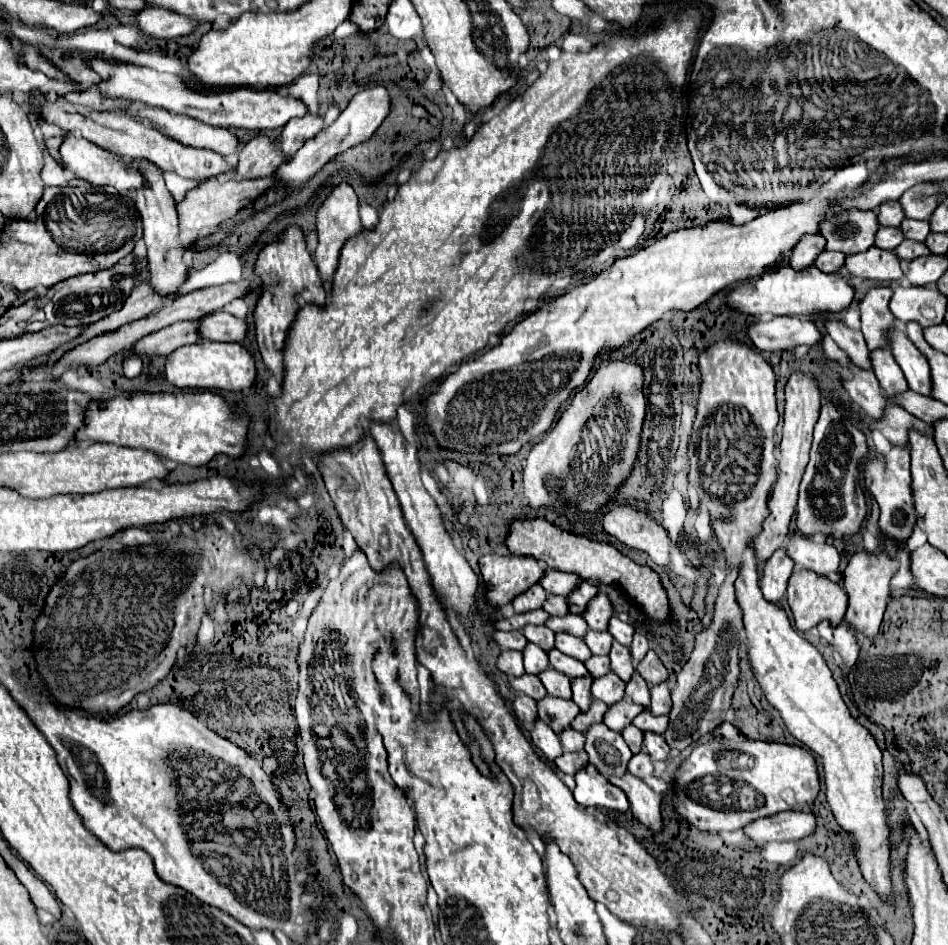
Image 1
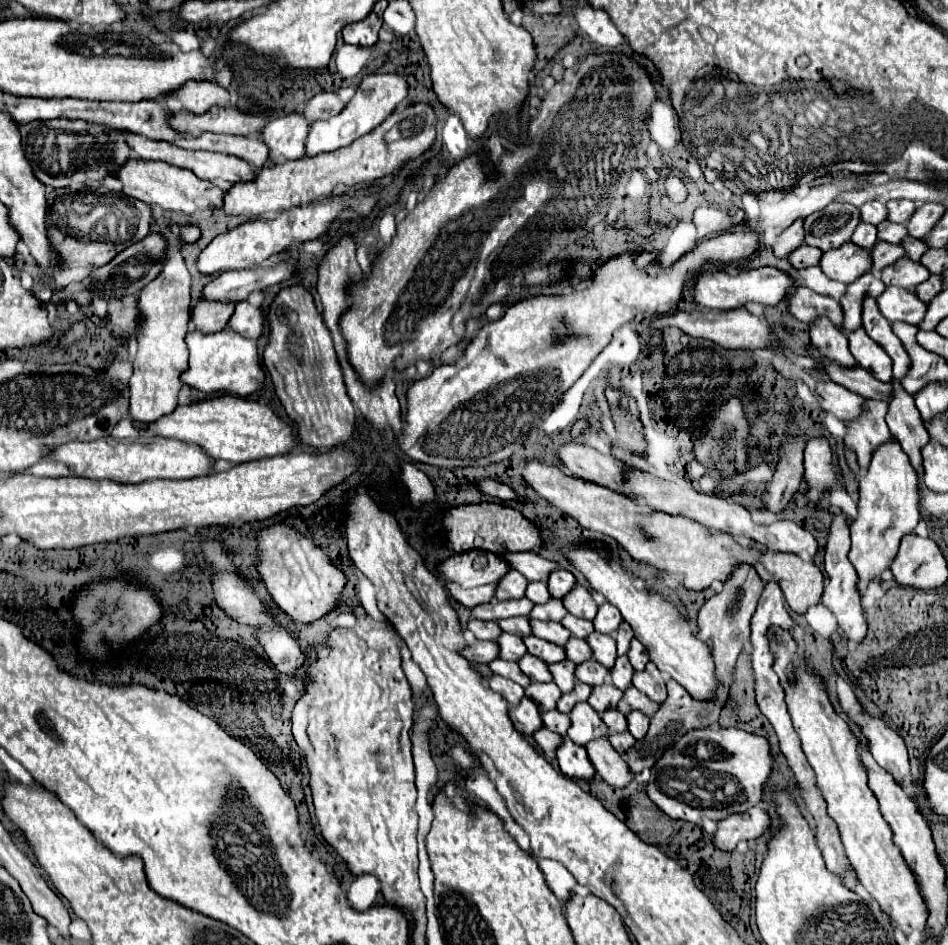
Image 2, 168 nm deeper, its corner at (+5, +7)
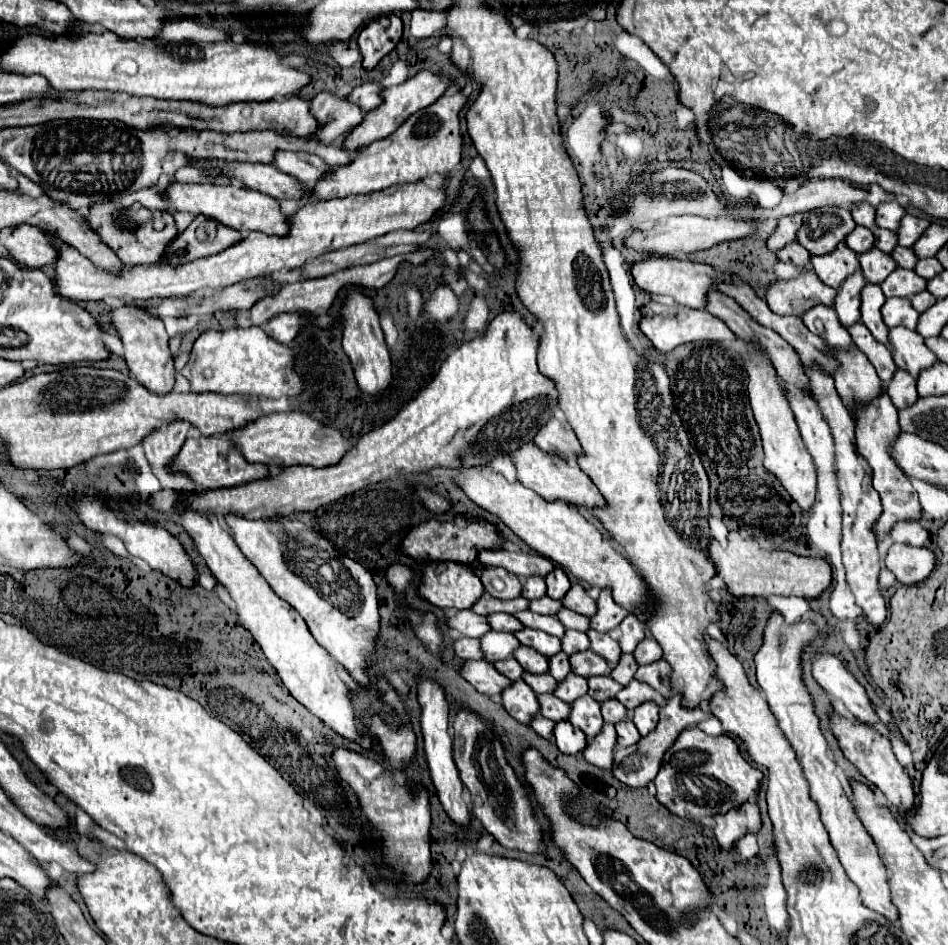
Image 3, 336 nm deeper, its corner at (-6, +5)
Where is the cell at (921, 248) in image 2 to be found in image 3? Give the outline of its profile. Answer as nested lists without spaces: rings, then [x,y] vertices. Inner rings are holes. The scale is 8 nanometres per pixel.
[[[900,245],[890,253],[890,257],[896,261],[898,267],[904,267],[904,269],[914,269],[914,265],[918,261],[918,257],[914,255],[912,249],[906,249],[906,247],[900,247]]]

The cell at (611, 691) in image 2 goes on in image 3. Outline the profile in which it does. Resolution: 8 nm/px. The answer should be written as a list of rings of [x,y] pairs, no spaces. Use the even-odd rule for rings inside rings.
[[[588,677],[588,695],[594,697],[598,703],[616,697],[616,693],[622,689],[620,683],[616,683],[612,677]]]

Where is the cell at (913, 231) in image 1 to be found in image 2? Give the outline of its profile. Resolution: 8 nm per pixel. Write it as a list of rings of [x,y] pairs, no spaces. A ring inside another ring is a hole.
[[[883,221],[881,225],[877,225],[879,229],[879,239],[881,241],[889,241],[889,243],[899,243],[907,237],[905,227],[903,225],[893,225],[893,221]]]

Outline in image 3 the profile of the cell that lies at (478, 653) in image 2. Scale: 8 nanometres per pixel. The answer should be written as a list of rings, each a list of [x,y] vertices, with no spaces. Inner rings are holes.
[[[462,637],[462,639],[454,641],[452,649],[460,659],[482,659],[482,651],[480,651],[480,641],[478,639]]]

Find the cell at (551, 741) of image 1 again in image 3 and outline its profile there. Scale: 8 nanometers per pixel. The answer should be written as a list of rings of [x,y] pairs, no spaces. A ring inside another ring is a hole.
[[[520,679],[520,683],[512,683],[512,687],[508,687],[508,691],[504,691],[502,695],[502,705],[504,709],[518,719],[520,723],[530,723],[532,715],[536,715],[540,711],[536,693]]]

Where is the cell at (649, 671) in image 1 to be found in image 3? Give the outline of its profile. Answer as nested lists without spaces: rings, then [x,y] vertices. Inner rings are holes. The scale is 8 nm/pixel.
[[[648,635],[648,637],[644,637],[638,643],[638,647],[634,649],[632,655],[634,655],[634,659],[636,659],[638,665],[648,665],[648,663],[654,663],[654,661],[658,661],[662,657],[662,649],[656,643],[656,639]]]

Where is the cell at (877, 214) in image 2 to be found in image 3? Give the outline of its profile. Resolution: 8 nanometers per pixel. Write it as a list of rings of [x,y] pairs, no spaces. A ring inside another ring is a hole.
[[[866,201],[852,205],[850,213],[852,213],[852,219],[856,221],[856,225],[864,225],[864,227],[868,227],[868,229],[872,229],[872,227],[874,227],[876,209],[874,209],[872,205],[868,205]]]

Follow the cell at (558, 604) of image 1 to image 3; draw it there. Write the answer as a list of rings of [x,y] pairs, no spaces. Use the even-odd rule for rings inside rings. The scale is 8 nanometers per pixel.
[[[532,575],[532,577],[526,577],[522,581],[522,597],[526,597],[526,599],[538,599],[542,595],[546,595],[546,583],[544,583],[542,577]]]

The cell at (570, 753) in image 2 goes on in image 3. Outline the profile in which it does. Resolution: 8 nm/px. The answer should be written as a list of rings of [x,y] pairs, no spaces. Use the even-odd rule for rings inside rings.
[[[568,721],[556,723],[554,739],[556,739],[556,747],[566,755],[576,755],[586,747],[586,735],[580,729],[572,727]]]

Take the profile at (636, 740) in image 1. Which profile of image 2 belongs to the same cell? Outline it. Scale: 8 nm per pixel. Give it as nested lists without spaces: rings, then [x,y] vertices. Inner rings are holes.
[[[607,709],[607,711],[601,715],[601,719],[603,719],[603,721],[607,723],[607,727],[609,727],[611,731],[615,731],[615,733],[627,731],[625,715],[623,715],[621,711],[617,711],[617,709]]]

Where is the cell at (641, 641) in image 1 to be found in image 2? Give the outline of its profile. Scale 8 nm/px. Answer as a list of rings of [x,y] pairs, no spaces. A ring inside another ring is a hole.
[[[621,623],[621,627],[615,633],[615,641],[617,641],[617,653],[625,655],[629,651],[629,643],[633,639],[633,631],[629,623]]]

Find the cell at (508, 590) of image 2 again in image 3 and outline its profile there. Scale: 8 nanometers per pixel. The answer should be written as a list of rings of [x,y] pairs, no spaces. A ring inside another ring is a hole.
[[[474,561],[472,567],[476,567],[476,575],[480,575],[480,581],[484,583],[484,593],[498,599],[516,599],[520,595],[522,583],[510,571],[504,571],[502,567],[488,567],[478,561]]]

